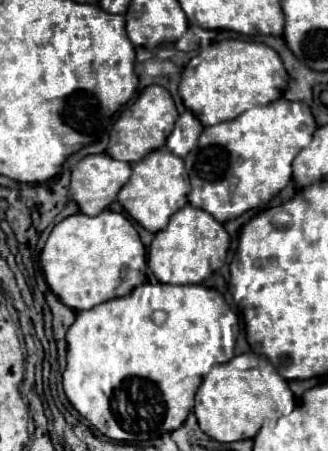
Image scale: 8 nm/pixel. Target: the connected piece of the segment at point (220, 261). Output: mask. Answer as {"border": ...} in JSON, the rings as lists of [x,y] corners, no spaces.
{"border":[[[187,204],[171,216],[165,230],[155,234],[149,248],[149,268],[155,278],[165,284],[201,284],[225,264],[227,248],[229,234],[225,228],[205,210]]]}

